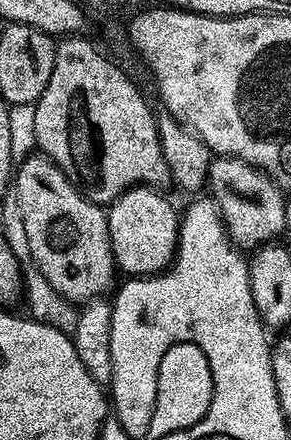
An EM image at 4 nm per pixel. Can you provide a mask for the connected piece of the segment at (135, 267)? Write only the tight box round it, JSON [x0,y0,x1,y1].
[108,186,179,278]

